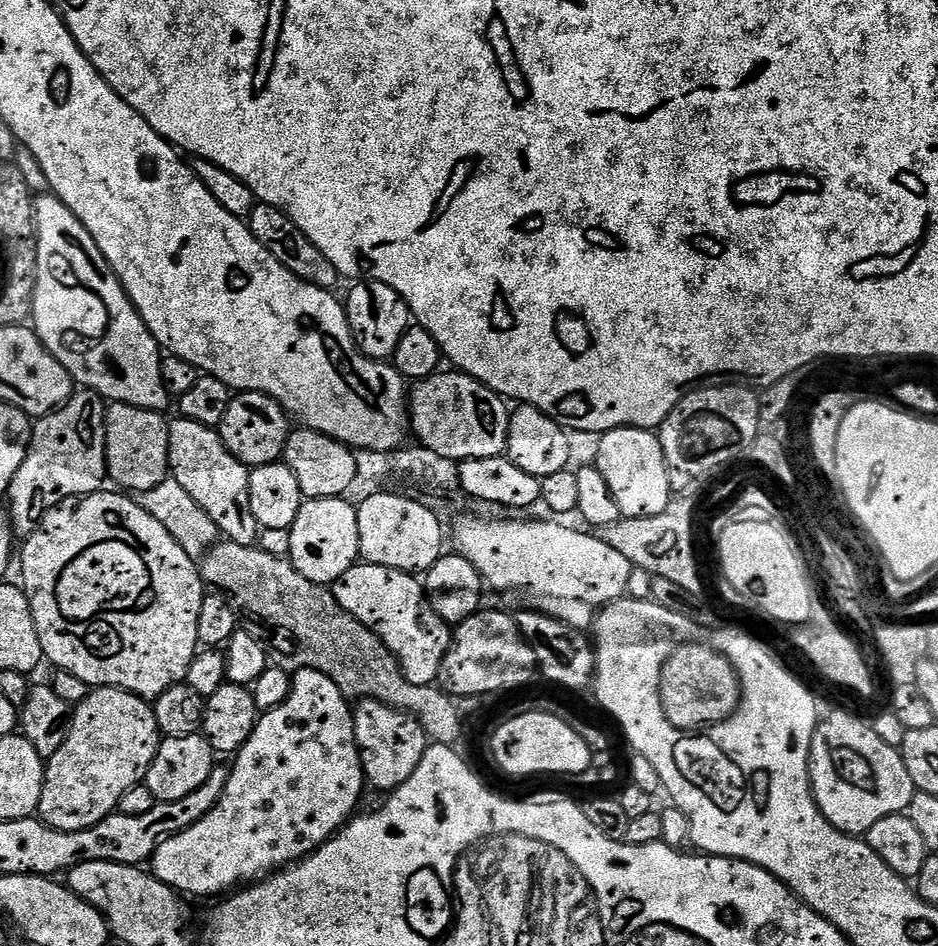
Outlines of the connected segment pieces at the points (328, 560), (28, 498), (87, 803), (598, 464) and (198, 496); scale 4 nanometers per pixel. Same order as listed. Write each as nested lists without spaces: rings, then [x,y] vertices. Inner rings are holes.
[[[344,498],[305,499],[298,510],[298,518],[294,518],[290,529],[288,556],[302,578],[310,578],[310,582],[315,584],[331,586],[360,560],[357,505],[347,504],[346,501]]]
[[[80,390],[49,416],[35,421],[28,453],[22,466],[18,466],[18,474],[14,474],[6,497],[6,515],[17,537],[31,536],[53,508],[73,498],[91,496],[105,487],[108,471],[108,459],[104,453],[105,415],[105,401],[94,392]]]
[[[121,688],[91,689],[86,699],[75,705],[66,742],[58,746],[58,754],[47,757],[39,819],[63,832],[98,826],[102,818],[119,809],[126,790],[147,781],[161,739],[156,709],[149,701]]]
[[[612,428],[599,440],[594,466],[602,478],[606,478],[606,486],[610,486],[614,502],[618,502],[621,517],[654,518],[654,514],[662,514],[674,499],[674,489],[666,470],[659,435],[647,428]]]
[[[183,418],[173,419],[168,425],[168,466],[170,469],[171,479],[178,482],[178,486],[182,486],[182,490],[186,490],[186,494],[190,494],[190,498],[194,498],[194,502],[198,502],[198,506],[202,506],[202,510],[206,510],[206,514],[210,514],[210,518],[214,518],[214,526],[218,526],[221,537],[232,540],[235,544],[241,544],[247,548],[253,547],[257,543],[261,526],[254,518],[254,510],[250,510],[250,482],[248,481],[249,469],[238,458],[234,458],[234,454],[230,454],[228,447],[222,442],[219,431],[214,428],[207,428],[198,422],[190,422]]]

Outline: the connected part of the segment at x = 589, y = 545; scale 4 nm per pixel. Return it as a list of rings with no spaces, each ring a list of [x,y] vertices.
[[[460,514],[460,517],[453,522],[452,528],[450,524],[450,536],[456,539],[459,555],[465,556],[469,562],[472,563],[478,570],[481,580],[489,589],[492,588],[498,595],[504,596],[504,600],[508,604],[513,604],[513,609],[527,610],[530,612],[541,612],[550,618],[560,620],[564,624],[569,624],[572,628],[579,628],[581,630],[588,630],[593,627],[594,621],[600,610],[606,607],[607,604],[613,604],[615,600],[625,599],[628,588],[628,583],[632,580],[634,569],[632,563],[628,561],[623,554],[618,554],[618,550],[614,550],[614,546],[606,546],[606,542],[600,540],[599,535],[593,534],[591,531],[579,532],[576,528],[567,528],[567,523],[557,522],[555,519],[547,518],[548,520],[515,520],[509,518],[506,520],[484,520],[480,516],[473,516],[471,514]]]

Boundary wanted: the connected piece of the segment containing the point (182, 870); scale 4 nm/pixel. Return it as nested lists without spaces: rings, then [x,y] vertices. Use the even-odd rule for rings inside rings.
[[[303,668],[291,673],[291,677],[292,689],[286,702],[263,713],[248,741],[235,753],[233,760],[236,761],[230,764],[226,790],[222,790],[222,798],[210,814],[156,847],[150,871],[162,883],[175,888],[177,893],[185,897],[219,897],[241,886],[257,883],[304,859],[315,848],[321,848],[357,811],[356,803],[366,789],[366,781],[354,738],[353,709],[326,674]]]

